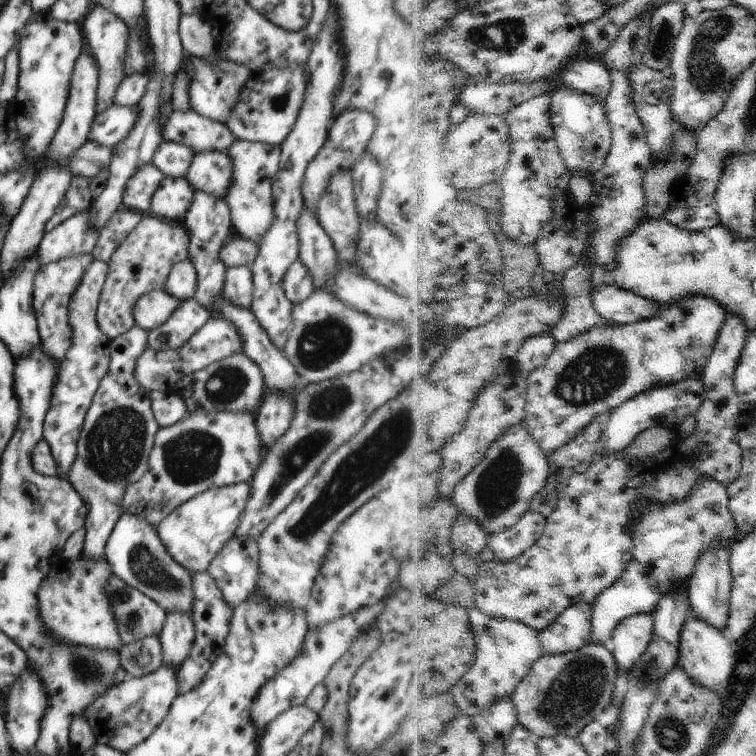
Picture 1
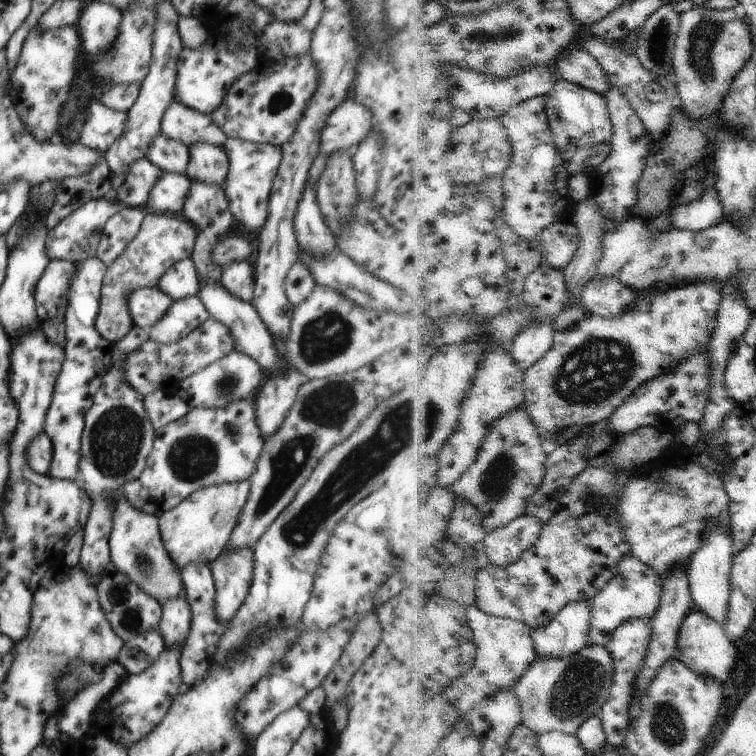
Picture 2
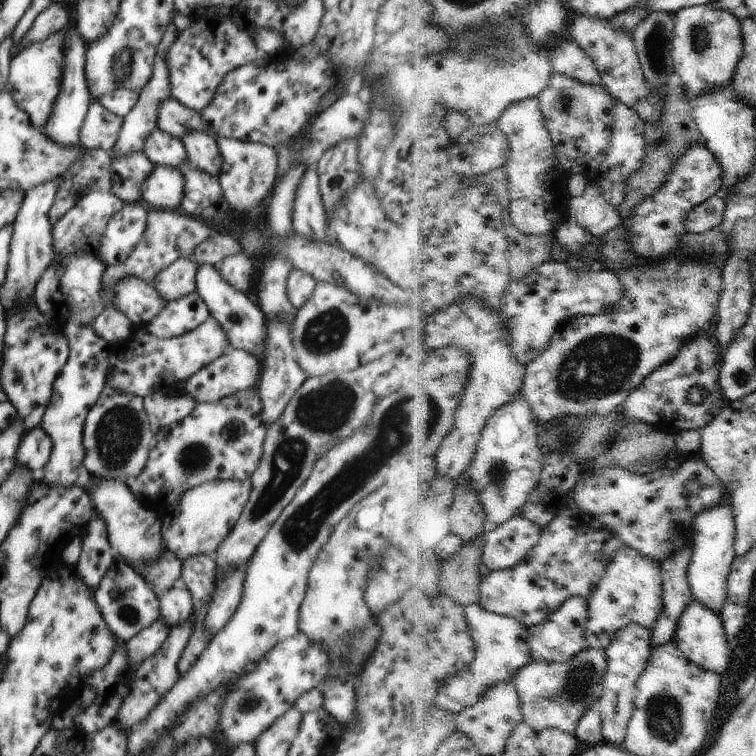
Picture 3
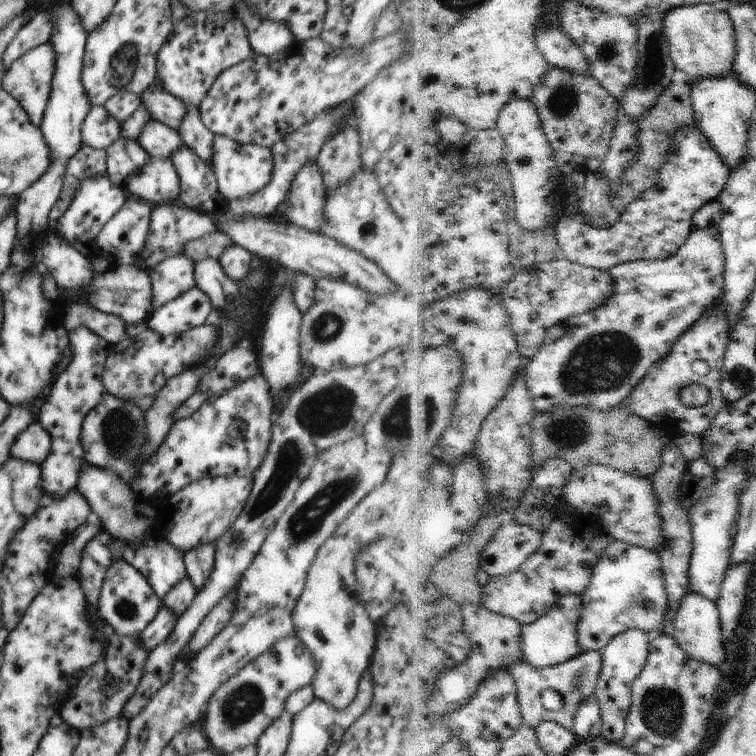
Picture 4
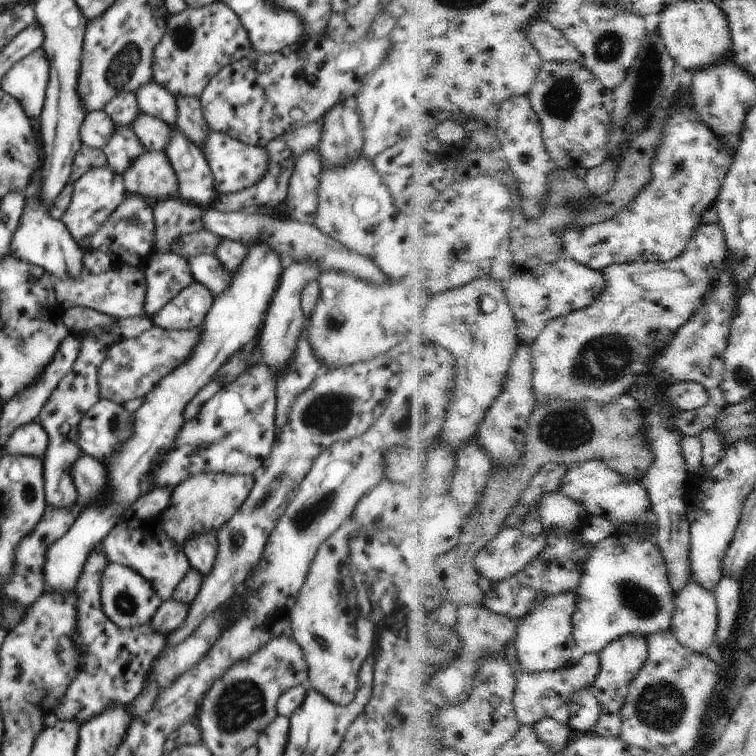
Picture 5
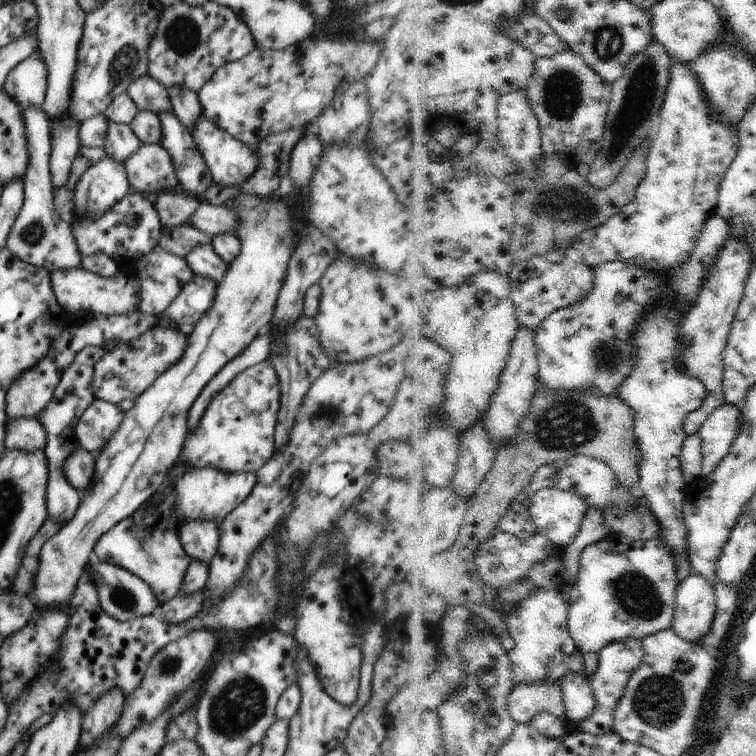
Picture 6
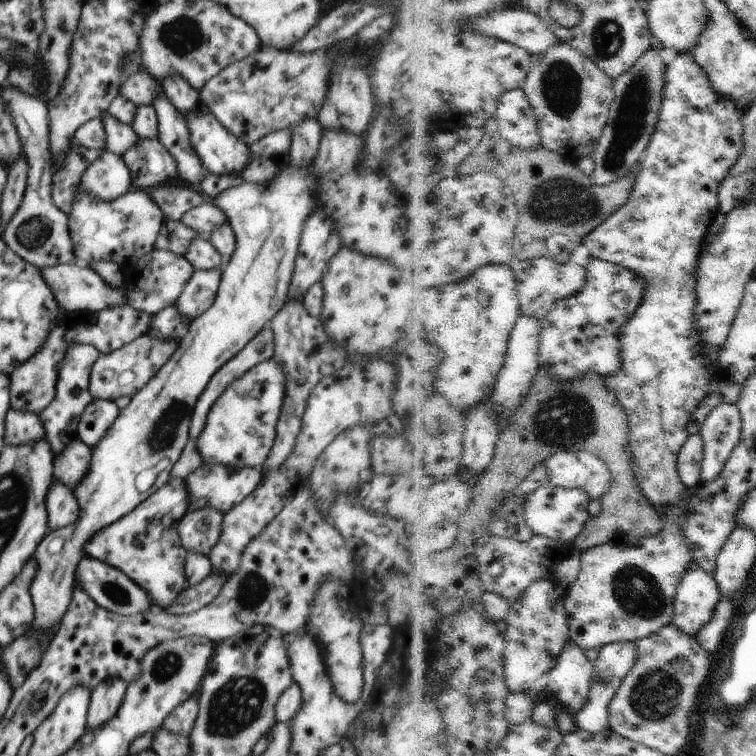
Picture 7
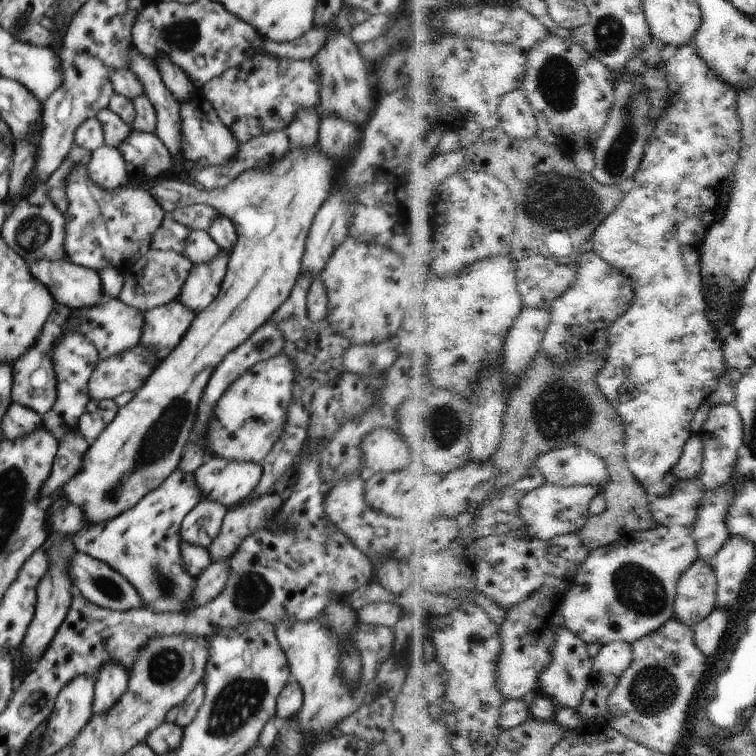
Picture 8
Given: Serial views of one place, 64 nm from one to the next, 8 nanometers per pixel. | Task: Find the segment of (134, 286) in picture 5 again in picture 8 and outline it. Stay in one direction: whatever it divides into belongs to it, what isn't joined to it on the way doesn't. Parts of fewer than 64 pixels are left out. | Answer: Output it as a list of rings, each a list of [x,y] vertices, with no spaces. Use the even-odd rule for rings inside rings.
[[[66,258],[28,263],[32,277],[40,282],[56,303],[78,309],[92,307],[106,298],[101,292],[99,274],[77,266]]]

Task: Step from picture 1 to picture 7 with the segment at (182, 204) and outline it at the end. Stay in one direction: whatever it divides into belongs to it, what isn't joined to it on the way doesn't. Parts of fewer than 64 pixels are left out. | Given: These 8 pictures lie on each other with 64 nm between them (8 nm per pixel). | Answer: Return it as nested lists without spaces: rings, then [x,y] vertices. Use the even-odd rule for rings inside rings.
[[[139,138],[136,145],[128,149],[122,158],[130,172],[133,188],[149,191],[157,185],[174,184],[179,181],[175,161],[158,139]]]

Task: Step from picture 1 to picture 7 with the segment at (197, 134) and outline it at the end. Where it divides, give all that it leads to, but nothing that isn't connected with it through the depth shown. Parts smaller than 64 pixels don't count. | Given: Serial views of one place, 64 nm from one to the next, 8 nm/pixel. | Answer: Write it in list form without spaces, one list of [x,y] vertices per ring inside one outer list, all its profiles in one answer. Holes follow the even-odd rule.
[[[141,70],[123,81],[119,88],[119,95],[136,106],[151,105],[160,91],[162,91],[160,82],[147,71]]]

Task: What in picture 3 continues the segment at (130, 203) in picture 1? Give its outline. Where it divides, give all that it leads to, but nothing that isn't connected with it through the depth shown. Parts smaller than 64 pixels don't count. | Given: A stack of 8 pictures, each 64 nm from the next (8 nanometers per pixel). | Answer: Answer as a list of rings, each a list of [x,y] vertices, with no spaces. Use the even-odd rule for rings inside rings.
[[[142,151],[111,160],[111,192],[126,203],[141,200],[140,185],[152,173],[153,163]]]

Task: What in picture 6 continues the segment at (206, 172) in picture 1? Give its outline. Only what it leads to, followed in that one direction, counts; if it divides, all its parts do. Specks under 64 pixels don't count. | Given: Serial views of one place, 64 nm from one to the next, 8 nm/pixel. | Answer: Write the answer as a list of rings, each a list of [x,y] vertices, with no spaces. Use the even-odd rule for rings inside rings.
[[[178,85],[168,87],[167,92],[173,114],[191,130],[203,112],[198,94]]]

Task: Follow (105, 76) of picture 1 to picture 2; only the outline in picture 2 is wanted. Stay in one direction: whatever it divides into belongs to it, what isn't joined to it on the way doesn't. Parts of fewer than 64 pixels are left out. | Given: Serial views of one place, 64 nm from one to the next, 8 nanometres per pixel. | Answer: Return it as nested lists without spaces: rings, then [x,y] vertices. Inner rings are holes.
[[[93,1],[84,6],[80,19],[77,21],[76,30],[82,41],[82,50],[88,54],[97,55],[105,53],[119,34],[121,11],[106,1]]]

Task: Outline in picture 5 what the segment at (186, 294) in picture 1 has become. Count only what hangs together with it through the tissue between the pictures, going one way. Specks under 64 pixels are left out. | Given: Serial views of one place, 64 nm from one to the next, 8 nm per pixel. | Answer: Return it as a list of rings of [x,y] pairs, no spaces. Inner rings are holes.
[[[153,251],[138,265],[146,275],[144,313],[157,314],[195,279],[186,259],[168,251]]]

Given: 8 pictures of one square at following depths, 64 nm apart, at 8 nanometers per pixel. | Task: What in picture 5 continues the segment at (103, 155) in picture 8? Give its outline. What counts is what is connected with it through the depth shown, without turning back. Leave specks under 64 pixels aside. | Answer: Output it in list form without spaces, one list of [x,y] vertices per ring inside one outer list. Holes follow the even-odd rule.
[[[110,165],[91,168],[74,184],[71,204],[60,220],[81,248],[81,242],[102,227],[107,217],[118,208],[127,196],[123,176],[116,173]]]

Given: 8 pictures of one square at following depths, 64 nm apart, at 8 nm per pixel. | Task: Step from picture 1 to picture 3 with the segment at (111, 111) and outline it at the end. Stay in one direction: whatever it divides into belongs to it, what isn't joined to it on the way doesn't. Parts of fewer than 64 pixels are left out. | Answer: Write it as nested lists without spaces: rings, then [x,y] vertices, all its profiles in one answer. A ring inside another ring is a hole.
[[[94,102],[81,129],[81,146],[110,152],[118,141],[122,124],[122,119],[106,111],[99,102]]]

